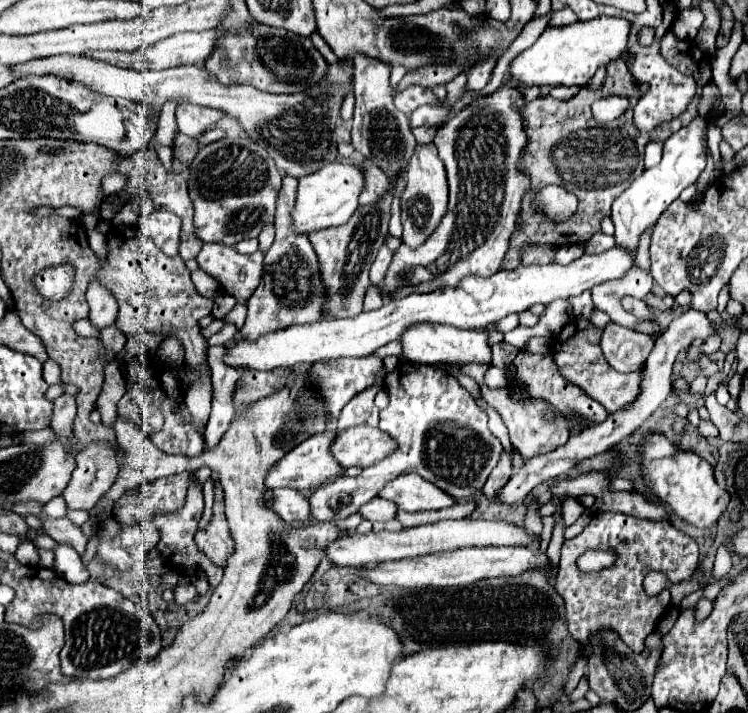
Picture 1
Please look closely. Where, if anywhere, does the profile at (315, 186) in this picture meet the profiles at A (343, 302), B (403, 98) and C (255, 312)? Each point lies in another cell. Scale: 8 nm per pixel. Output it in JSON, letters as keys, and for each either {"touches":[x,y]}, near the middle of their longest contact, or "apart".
{"A":{"touches":[334,226]},"B":"apart","C":{"touches":[293,210]}}

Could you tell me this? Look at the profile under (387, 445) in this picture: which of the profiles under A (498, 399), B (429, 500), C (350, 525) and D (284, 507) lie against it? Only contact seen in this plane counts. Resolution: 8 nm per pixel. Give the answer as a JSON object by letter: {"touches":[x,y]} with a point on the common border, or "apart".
{"A":"apart","B":"apart","C":"apart","D":"apart"}

